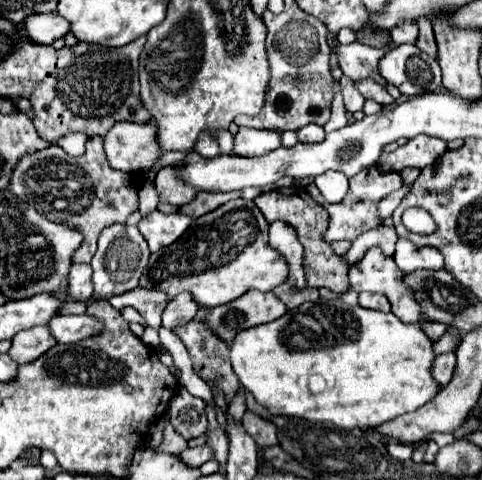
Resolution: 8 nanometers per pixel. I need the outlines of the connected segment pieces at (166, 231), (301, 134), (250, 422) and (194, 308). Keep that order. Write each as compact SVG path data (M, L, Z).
M154 210L148 216L142 216L142 220L138 222L138 230L146 238L150 252L156 252L176 242L188 230L190 224L192 224L192 218L188 218L186 214L180 214L180 212L162 214L160 210Z
M308 124L300 128L296 134L298 134L298 142L304 142L304 144L316 144L324 140L324 128L316 124Z
M246 412L242 418L242 424L246 428L246 432L256 440L256 444L260 448L268 448L268 446L276 446L278 444L278 428L274 422L264 420L260 416L256 416L254 412Z
M182 292L176 298L170 300L170 304L166 306L164 314L162 314L162 326L172 330L176 326L182 326L184 322L190 322L198 312L198 304L192 298L190 292Z

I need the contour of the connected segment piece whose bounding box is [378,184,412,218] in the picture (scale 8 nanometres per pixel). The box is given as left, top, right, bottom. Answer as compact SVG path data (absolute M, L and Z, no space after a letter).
M404 184L404 186L398 188L396 192L392 192L388 198L384 198L384 200L380 202L380 206L378 206L378 210L380 210L380 218L388 218L388 216L392 216L392 212L398 208L398 204L402 202L402 198L404 198L406 194L410 194L410 190L412 190L412 186L410 186L410 184Z

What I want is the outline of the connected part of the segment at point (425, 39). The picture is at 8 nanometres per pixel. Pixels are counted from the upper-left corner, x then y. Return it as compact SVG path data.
M422 16L422 18L418 18L416 22L418 22L418 28L420 28L416 46L422 48L424 52L428 52L428 56L436 58L436 42L434 42L434 32L432 32L432 22L430 22L430 18Z

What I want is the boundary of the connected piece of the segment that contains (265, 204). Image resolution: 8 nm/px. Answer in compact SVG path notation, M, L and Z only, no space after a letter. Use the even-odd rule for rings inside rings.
M288 186L288 188L278 188L266 194L260 194L256 200L256 206L260 208L260 212L264 214L264 218L268 222L274 220L284 220L288 224L292 224L292 228L298 232L300 244L306 250L306 274L308 274L308 284L316 286L316 288L328 288L336 294L344 294L350 290L350 282L348 282L348 262L342 256L336 256L332 246L322 238L326 232L326 210L312 200L312 196L306 192L306 188L302 186Z

